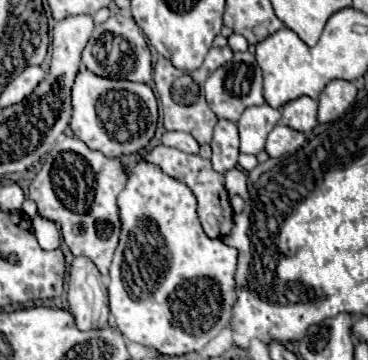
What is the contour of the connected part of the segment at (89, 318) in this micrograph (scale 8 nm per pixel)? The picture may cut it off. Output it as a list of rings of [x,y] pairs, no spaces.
[[[74,258],[68,272],[68,304],[80,330],[100,330],[108,326],[108,290],[102,284],[98,268],[84,260]]]

